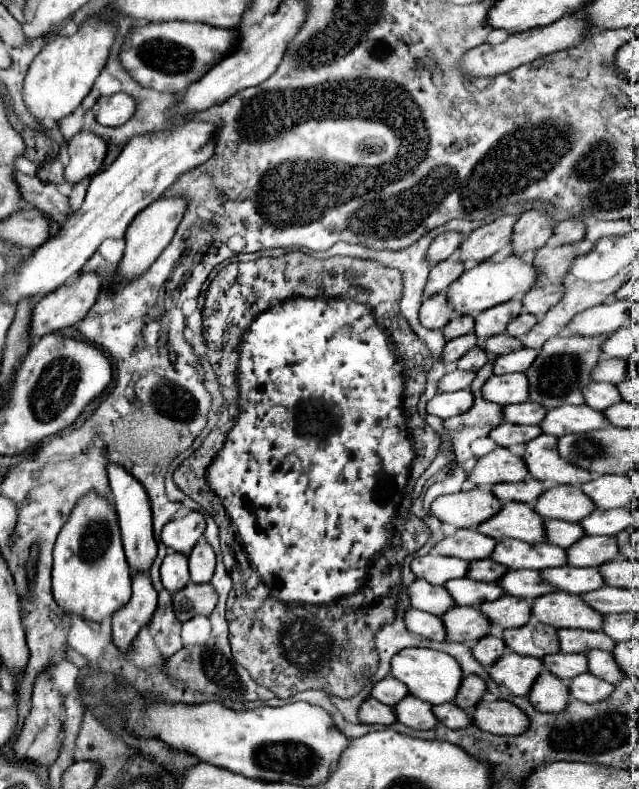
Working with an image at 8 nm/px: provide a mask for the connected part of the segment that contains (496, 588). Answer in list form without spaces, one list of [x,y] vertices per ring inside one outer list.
[[[468,577],[446,581],[444,587],[456,605],[472,605],[472,607],[478,607],[484,601],[496,601],[504,593],[502,587],[496,583],[482,583]]]

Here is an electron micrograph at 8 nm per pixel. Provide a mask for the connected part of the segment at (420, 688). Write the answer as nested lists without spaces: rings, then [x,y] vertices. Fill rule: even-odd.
[[[402,649],[392,657],[392,669],[390,675],[396,677],[398,681],[402,681],[410,695],[428,701],[432,705],[440,705],[440,703],[450,703],[456,693],[458,687],[462,683],[462,669],[456,663],[454,657],[442,653],[442,651],[434,651],[434,649]]]

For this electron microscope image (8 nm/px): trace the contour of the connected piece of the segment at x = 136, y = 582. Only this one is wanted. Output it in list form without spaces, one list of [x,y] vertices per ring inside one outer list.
[[[134,573],[130,603],[126,603],[126,607],[118,609],[112,615],[112,639],[120,651],[126,651],[138,635],[140,627],[150,623],[152,613],[156,609],[156,601],[158,593],[150,583],[150,575]]]

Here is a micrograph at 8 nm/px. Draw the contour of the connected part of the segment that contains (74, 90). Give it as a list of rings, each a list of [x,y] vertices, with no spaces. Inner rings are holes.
[[[98,21],[96,25],[82,23],[76,35],[72,37],[56,35],[34,57],[28,75],[24,79],[22,95],[28,111],[40,123],[58,123],[60,119],[72,115],[80,107],[82,99],[90,93],[96,77],[106,65],[110,45],[114,43],[114,33],[116,33],[116,25],[112,23],[104,23],[104,21]]]

